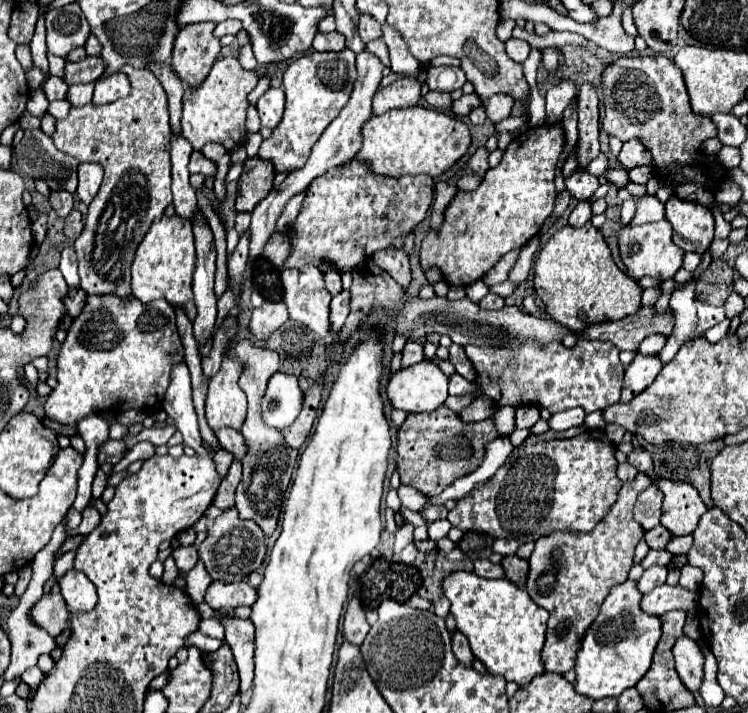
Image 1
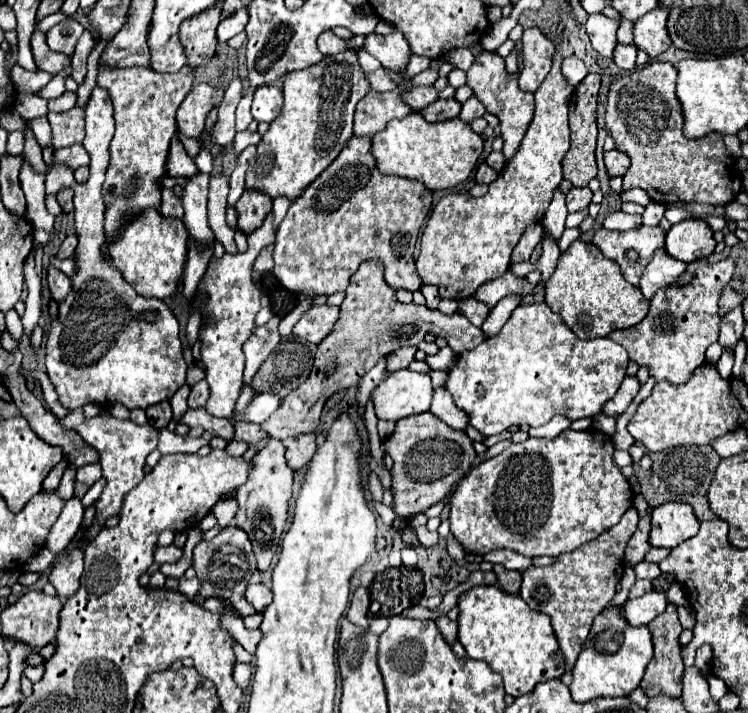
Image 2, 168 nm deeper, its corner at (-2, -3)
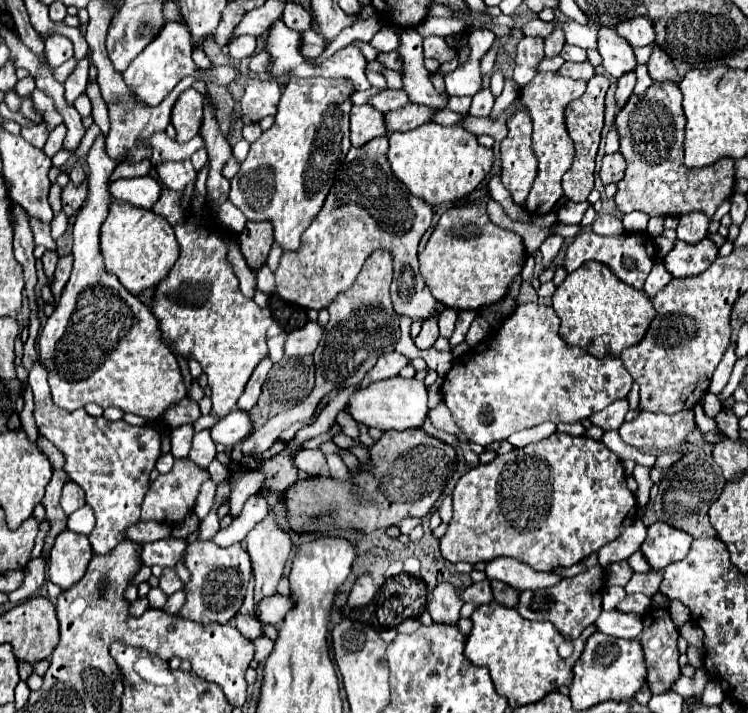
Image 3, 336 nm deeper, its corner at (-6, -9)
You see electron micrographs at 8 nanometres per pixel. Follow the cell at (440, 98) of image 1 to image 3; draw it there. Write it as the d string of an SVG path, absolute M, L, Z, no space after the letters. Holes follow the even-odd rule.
M384 90L380 94L376 94L368 104L376 106L378 110L382 110L384 114L390 110L398 110L402 106L406 106L410 102L408 94L404 94L404 90Z

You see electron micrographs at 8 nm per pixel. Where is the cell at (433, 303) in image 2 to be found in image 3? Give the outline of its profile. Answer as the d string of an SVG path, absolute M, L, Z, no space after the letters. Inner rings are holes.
M434 313L422 324L422 330L420 330L420 334L416 336L416 340L414 340L418 348L430 348L430 346L434 346L434 342L436 342L440 336L438 319L438 314Z

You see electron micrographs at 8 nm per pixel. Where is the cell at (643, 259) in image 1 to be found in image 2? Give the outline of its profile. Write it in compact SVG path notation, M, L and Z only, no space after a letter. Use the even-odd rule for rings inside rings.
M640 226L628 232L610 232L604 228L598 228L592 236L592 244L610 260L614 260L620 266L622 276L638 286L638 280L648 264L652 260L652 252L660 246L664 246L664 230Z

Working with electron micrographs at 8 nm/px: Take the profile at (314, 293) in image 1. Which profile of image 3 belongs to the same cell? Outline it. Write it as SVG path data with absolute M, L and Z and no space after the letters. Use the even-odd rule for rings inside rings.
M286 332L274 336L274 338L268 338L268 351L269 358L272 362L278 362L282 356L284 356L284 342L286 342Z

